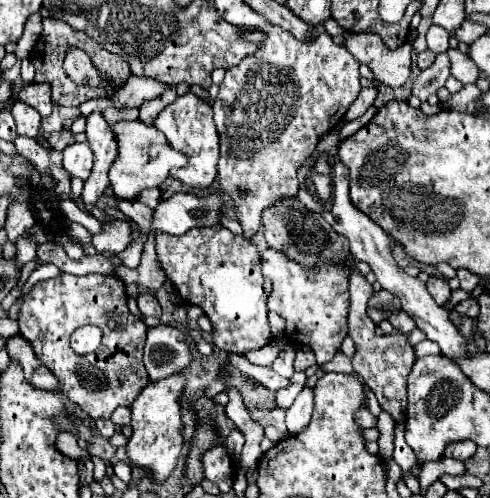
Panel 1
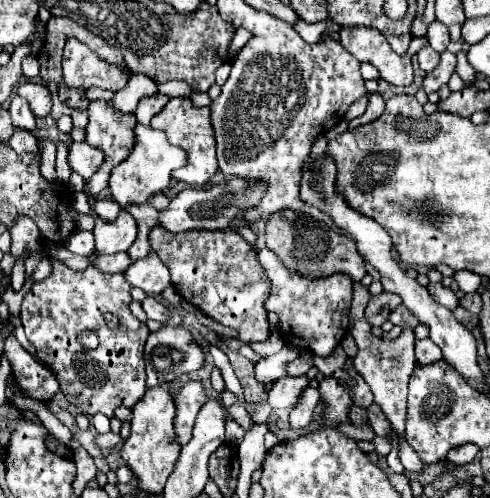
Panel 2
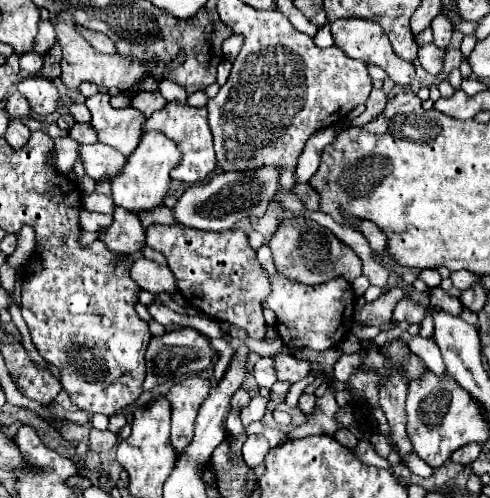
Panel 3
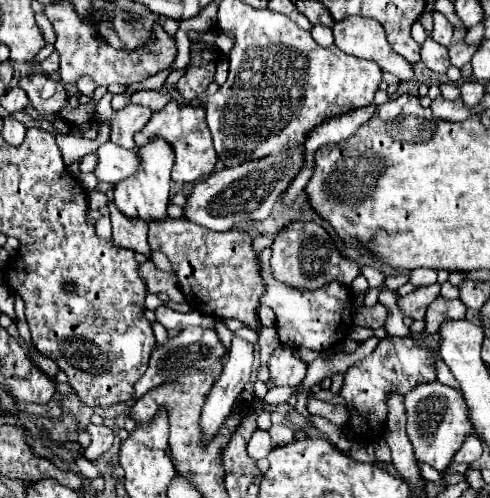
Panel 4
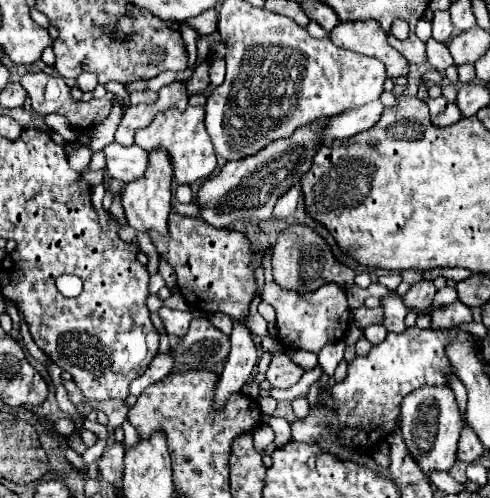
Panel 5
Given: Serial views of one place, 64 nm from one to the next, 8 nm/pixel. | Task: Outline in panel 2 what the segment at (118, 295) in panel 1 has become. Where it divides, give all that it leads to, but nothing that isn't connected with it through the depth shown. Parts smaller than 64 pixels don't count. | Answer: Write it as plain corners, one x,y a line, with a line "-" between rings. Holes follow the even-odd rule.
50,256
52,274
40,282
34,282
30,292
22,300
22,312
20,320
26,330
26,336
30,344
36,348
36,358
42,360
52,368
60,382
60,390
64,392
66,400
76,406
80,412
94,416
96,412
106,414
108,418
114,416
114,410
118,406
132,408
146,392
146,372
144,372
144,344
150,334
144,322
140,322
130,312
130,284
124,278
124,272
108,274
94,266
88,266
86,270
72,270
64,262
-
82,330
92,330
100,344
96,350
84,348
76,338

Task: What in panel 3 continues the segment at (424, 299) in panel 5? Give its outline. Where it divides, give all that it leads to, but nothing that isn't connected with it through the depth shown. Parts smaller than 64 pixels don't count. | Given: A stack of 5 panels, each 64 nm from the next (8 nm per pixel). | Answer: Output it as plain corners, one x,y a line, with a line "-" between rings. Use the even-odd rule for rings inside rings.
404,296
404,298
396,304
394,314
392,314
392,320
396,320
396,322
406,320
408,324
418,324
418,322
422,322
424,312
426,312
426,310
424,310
422,304
418,304
418,302
414,302
412,298

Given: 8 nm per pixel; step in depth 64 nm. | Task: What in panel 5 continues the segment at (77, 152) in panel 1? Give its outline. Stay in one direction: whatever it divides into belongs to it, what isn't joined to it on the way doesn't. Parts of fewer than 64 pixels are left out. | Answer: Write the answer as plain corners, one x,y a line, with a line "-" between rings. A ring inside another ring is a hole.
112,142
104,148
106,154
106,168
112,178
122,182
138,180
146,168
148,168
148,152
144,152
140,146
122,146
118,142

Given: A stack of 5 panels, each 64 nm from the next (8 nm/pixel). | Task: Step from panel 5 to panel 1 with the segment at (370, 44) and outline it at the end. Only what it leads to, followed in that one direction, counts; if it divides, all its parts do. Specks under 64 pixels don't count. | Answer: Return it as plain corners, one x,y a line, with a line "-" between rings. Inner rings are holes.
344,32
344,46
360,64
372,68
376,82
392,88
400,88
408,82
412,42
390,50
380,36
370,32

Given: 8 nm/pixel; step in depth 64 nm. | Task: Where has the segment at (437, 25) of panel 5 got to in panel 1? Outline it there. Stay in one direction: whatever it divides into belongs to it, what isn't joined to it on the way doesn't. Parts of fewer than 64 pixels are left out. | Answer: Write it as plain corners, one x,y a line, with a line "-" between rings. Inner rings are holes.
432,24
430,30
428,30
428,34
426,34
426,40
428,40
428,48
432,52
436,52
436,54
448,50
448,32
442,26

